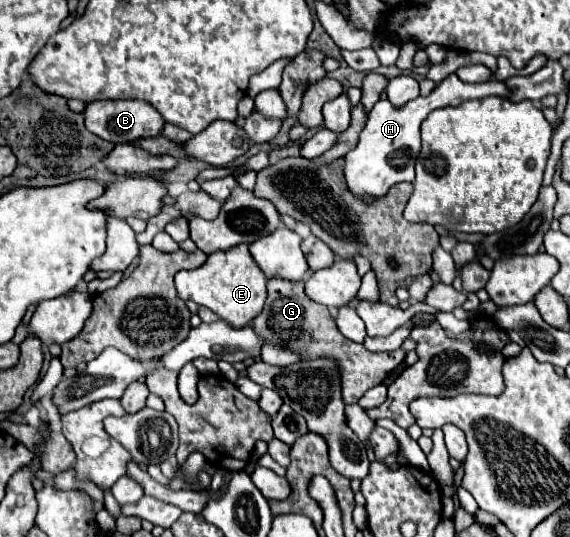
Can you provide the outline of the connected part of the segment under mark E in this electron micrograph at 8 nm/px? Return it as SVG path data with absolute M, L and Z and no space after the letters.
M247 244L233 246L225 252L213 252L207 262L195 270L181 270L175 276L175 286L183 300L193 300L195 304L213 310L233 328L249 324L263 310L267 298L267 278L249 254Z

